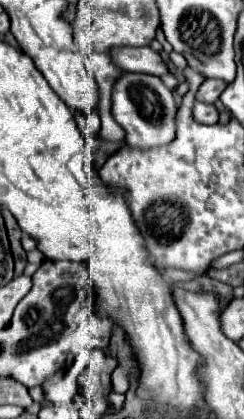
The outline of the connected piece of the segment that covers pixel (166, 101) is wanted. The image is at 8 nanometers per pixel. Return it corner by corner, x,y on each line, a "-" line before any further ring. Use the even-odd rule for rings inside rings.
126,72
118,84
114,84
112,112
116,122
126,130
126,144
138,150
150,150
170,144
176,136
176,100
172,92
162,84
158,76
130,74

